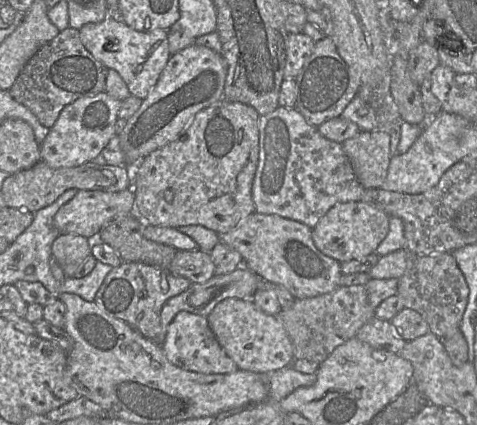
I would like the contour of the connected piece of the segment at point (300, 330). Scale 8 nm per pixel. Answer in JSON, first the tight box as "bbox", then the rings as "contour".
{"bbox":[278,285,375,365],"contour":[[[350,285],[339,286],[329,293],[315,297],[296,299],[291,307],[282,309],[278,317],[292,342],[294,359],[305,359],[320,365],[337,346],[356,337],[358,330],[375,317],[375,310],[369,302],[365,286]]]}

